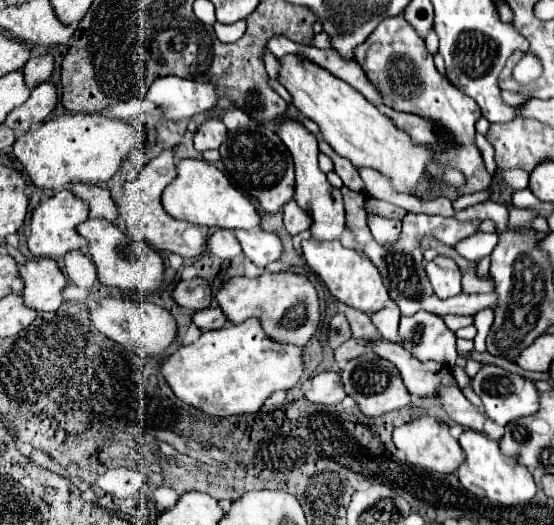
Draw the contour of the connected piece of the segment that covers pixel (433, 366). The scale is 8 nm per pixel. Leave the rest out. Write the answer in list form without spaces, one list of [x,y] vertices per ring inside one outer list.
[[[379,339],[377,343],[365,343],[365,345],[375,355],[391,361],[397,367],[397,371],[411,395],[425,395],[425,397],[435,395],[439,385],[453,381],[451,369],[447,365],[439,365],[435,361],[421,363],[411,353],[407,353],[399,343]]]

